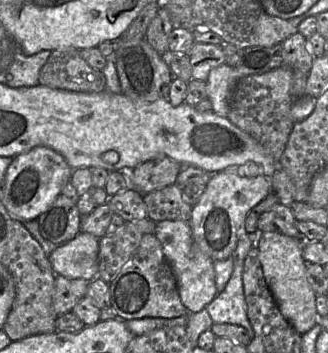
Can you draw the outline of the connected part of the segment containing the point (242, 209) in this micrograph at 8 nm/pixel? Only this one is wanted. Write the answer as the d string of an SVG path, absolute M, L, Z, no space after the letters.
M233 169L215 173L192 208L189 223L196 244L214 261L232 257L248 213L271 191L270 178L264 175L247 176Z

